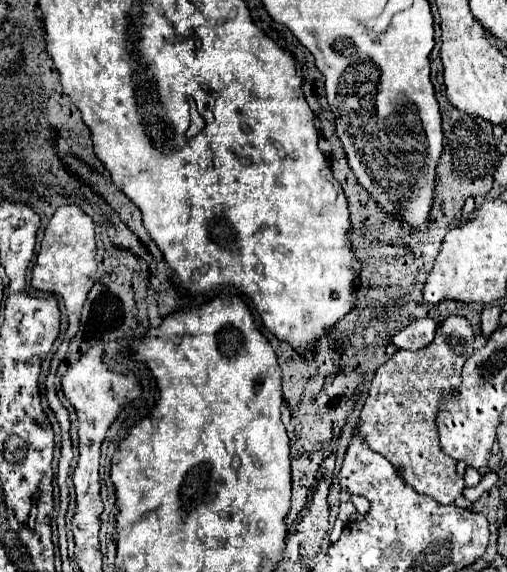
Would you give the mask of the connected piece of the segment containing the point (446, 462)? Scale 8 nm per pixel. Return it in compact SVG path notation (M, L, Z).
M446 319L438 327L432 345L420 351L398 351L378 367L356 425L356 431L362 433L372 451L402 469L404 481L408 481L416 493L430 495L442 505L454 503L466 485L464 477L456 473L456 461L440 449L434 419L442 395L462 381L462 367L474 353L472 341L474 333L468 319Z

